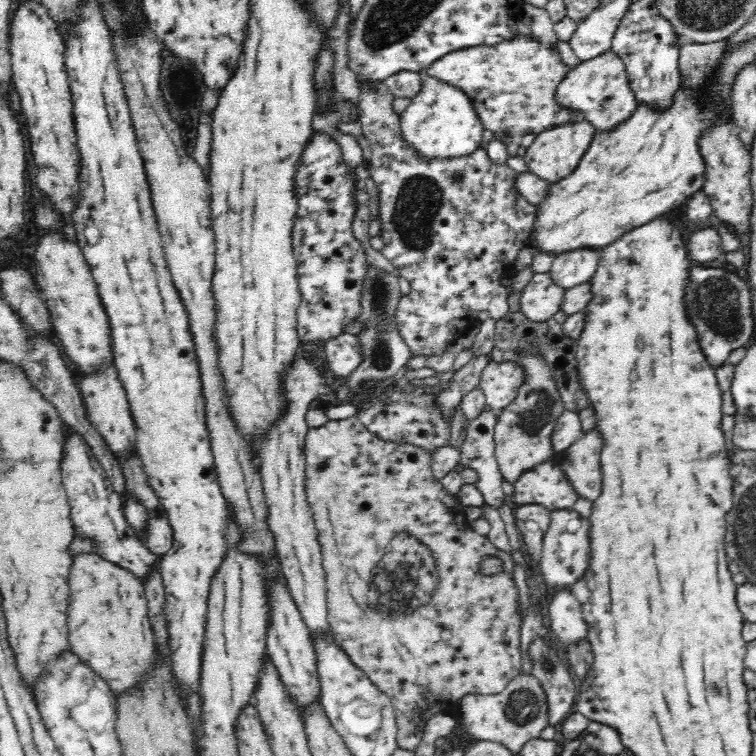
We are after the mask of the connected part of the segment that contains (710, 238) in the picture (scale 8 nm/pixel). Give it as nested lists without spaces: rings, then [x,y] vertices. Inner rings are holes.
[[[714,227],[701,228],[689,233],[687,251],[694,262],[718,263],[723,258],[723,247],[720,235]]]

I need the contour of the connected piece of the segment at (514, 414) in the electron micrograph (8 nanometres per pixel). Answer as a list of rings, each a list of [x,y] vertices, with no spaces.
[[[530,345],[525,351],[494,347],[490,359],[495,362],[513,362],[523,372],[523,381],[517,386],[516,398],[500,412],[494,426],[495,458],[504,481],[513,483],[522,472],[532,470],[536,464],[546,460],[555,459],[550,438],[557,418],[565,412],[565,405],[556,386],[554,369],[548,365],[544,351],[540,351],[536,345]]]

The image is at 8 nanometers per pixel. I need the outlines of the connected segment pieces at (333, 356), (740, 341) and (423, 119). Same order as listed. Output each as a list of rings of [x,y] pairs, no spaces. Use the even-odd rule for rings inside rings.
[[[340,333],[324,341],[324,356],[330,369],[338,376],[345,377],[358,368],[361,356],[361,344],[350,333]]]
[[[690,268],[690,286],[686,290],[684,303],[690,322],[698,331],[702,351],[714,368],[726,363],[733,350],[751,343],[754,320],[749,308],[749,282],[738,272],[728,272],[726,268]]]
[[[424,71],[422,90],[412,98],[410,105],[399,115],[401,138],[420,158],[444,160],[460,158],[476,152],[482,146],[482,132],[472,101],[465,92],[440,80],[432,78]]]

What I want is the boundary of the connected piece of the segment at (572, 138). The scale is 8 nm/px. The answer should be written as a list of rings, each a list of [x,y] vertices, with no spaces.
[[[580,120],[580,122],[562,124],[562,126],[556,126],[556,128],[550,128],[550,130],[538,134],[534,144],[527,148],[523,156],[529,171],[549,183],[555,183],[564,178],[570,170],[573,171],[582,152],[588,148],[588,144],[592,140],[592,126],[588,126],[588,124],[589,122]]]

